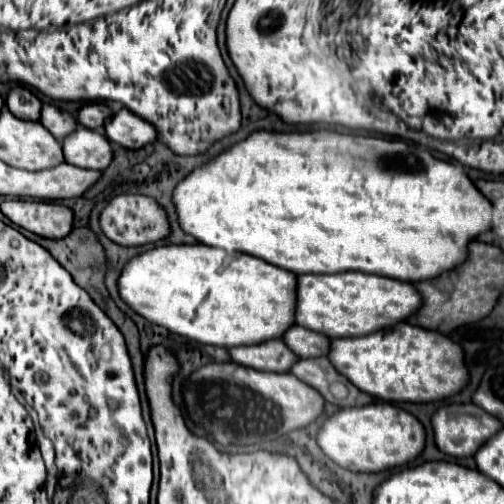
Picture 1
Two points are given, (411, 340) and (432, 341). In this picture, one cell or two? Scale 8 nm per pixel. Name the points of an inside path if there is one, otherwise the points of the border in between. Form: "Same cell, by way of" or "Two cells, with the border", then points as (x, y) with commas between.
Same cell, by way of (422, 342)

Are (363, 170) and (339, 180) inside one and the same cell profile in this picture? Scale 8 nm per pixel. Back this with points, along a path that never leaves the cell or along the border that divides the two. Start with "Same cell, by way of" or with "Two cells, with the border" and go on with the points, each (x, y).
Same cell, by way of (355, 165)

